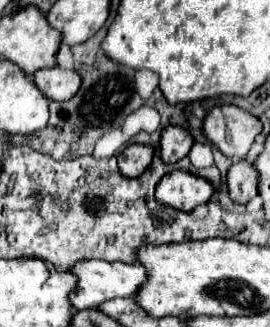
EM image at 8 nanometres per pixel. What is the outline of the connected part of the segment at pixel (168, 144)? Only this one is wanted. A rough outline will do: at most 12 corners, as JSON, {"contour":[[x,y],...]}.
{"contour":[[179,126],[161,132],[159,152],[165,164],[189,154],[193,138]]}

